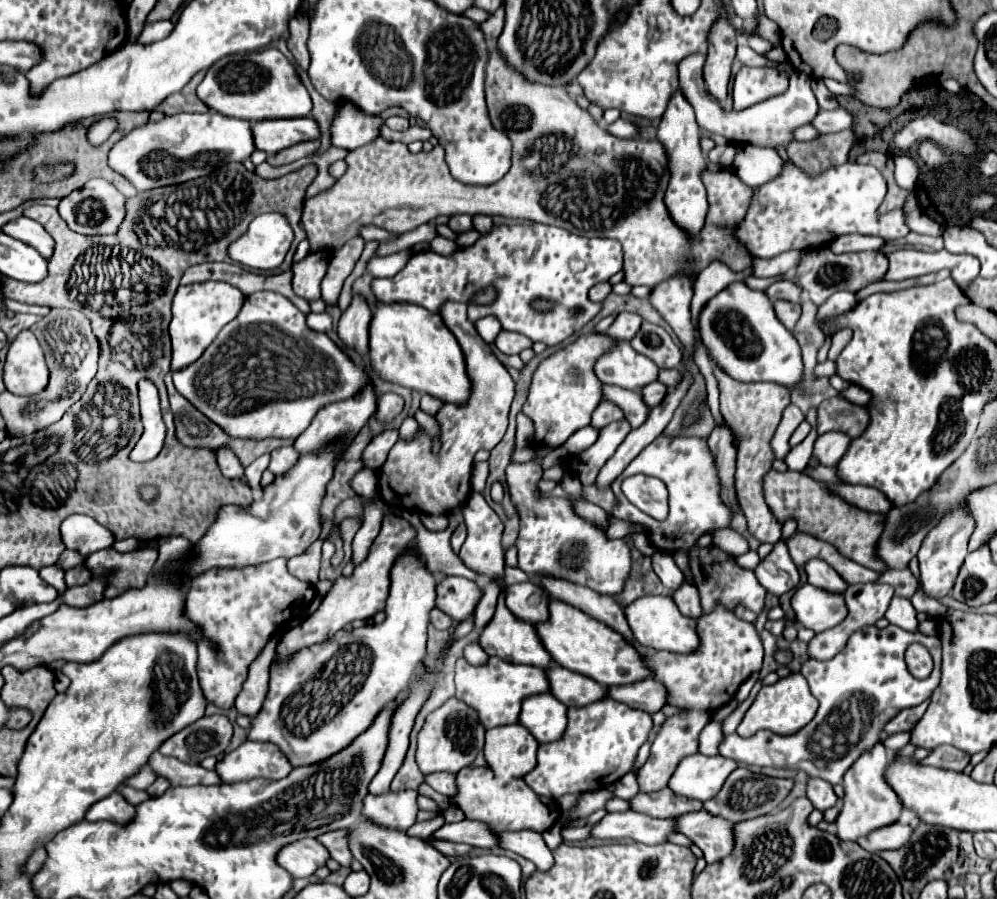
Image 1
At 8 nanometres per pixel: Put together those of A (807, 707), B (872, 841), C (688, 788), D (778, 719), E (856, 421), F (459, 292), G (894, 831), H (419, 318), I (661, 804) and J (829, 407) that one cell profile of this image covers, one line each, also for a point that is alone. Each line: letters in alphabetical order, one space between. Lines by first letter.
A D
B G
C
E J
F
H
I

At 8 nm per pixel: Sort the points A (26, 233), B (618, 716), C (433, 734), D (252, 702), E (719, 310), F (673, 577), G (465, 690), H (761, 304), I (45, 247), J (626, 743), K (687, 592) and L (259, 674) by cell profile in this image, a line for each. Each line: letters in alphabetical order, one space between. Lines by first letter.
A I
B J
C
D L
E H
F
G
K

